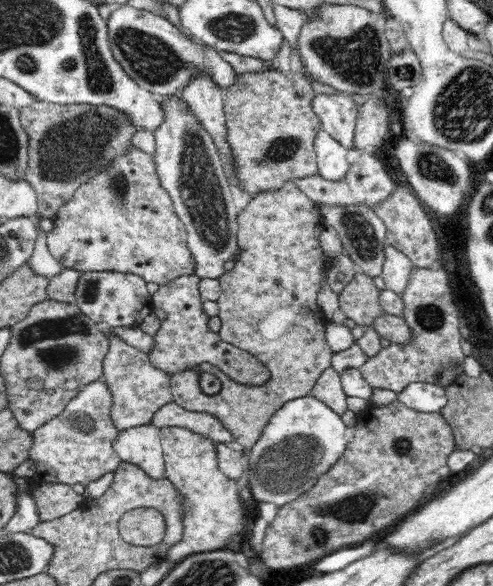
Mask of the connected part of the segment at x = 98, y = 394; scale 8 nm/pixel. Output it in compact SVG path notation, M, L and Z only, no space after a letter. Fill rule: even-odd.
M103 379L93 381L91 384L85 385L81 392L78 392L77 396L69 401L60 415L32 432L33 442L31 442L29 458L36 460L40 480L63 482L69 485L79 483L86 487L89 483L95 482L109 473L114 473L118 469L122 460L113 448L113 441L119 432L113 425L110 415L112 404L111 391Z

